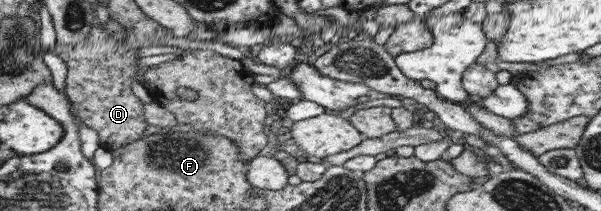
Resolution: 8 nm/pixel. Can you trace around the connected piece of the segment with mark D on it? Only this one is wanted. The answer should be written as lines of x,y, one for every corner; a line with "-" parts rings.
93,26
84,41
69,45
57,43
53,52
67,65
64,93
76,108
81,122
97,132
101,147
115,150
142,137
148,124
143,115
144,103
131,90
133,80
140,80
145,71
136,66
137,48
121,46
113,39
113,34

